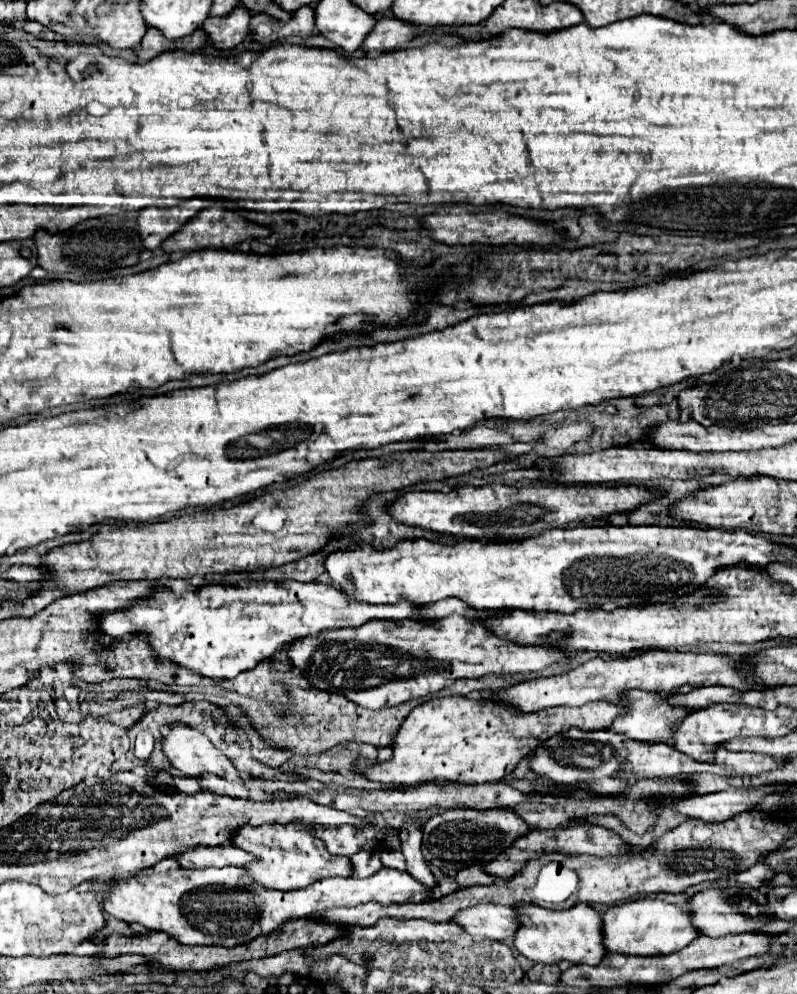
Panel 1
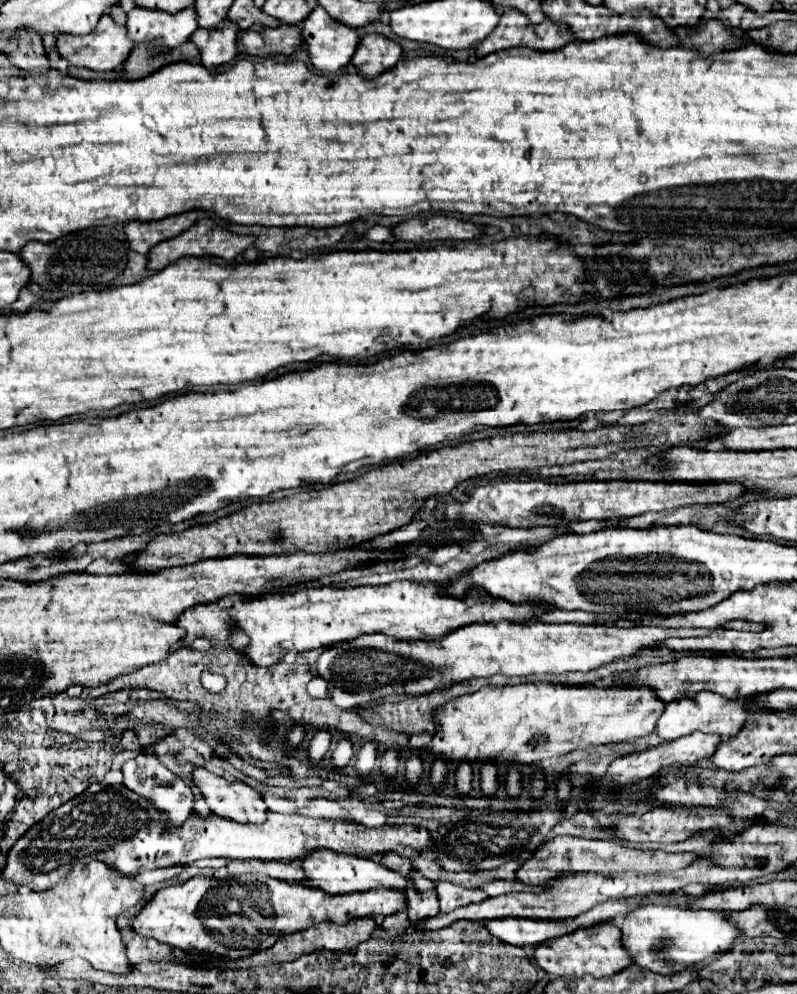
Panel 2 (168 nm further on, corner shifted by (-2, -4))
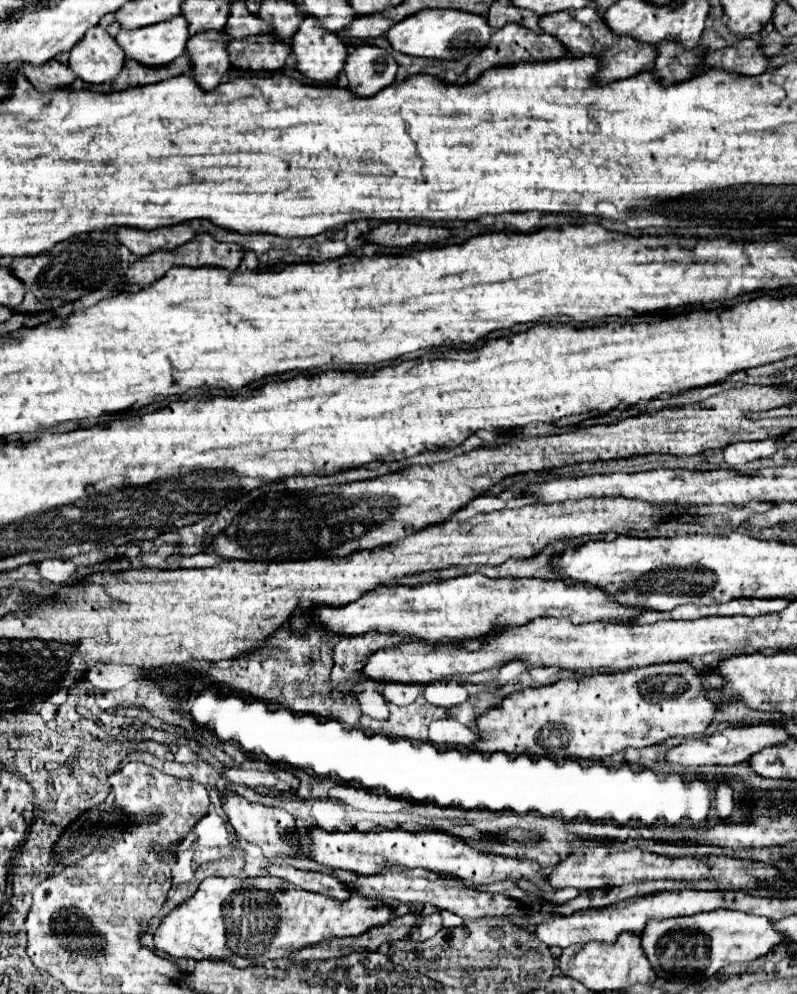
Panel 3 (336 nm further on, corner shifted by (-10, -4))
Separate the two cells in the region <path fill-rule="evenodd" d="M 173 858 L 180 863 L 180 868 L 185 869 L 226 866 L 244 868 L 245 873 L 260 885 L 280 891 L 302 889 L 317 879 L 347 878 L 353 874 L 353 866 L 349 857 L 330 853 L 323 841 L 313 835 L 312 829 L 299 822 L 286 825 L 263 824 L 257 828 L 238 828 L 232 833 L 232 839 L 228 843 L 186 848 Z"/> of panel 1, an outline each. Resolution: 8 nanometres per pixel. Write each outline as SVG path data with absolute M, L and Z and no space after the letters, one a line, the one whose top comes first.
M299 822L238 828L232 833L232 839L228 843L253 855L254 860L249 865L243 866L245 873L268 889L280 891L302 889L317 879L347 878L353 874L349 857L330 853L323 841L313 835L312 829Z
M229 843L209 847L197 845L197 847L186 848L183 852L178 852L173 858L180 863L180 868L185 869L222 868L226 866L243 868L254 860L251 853Z

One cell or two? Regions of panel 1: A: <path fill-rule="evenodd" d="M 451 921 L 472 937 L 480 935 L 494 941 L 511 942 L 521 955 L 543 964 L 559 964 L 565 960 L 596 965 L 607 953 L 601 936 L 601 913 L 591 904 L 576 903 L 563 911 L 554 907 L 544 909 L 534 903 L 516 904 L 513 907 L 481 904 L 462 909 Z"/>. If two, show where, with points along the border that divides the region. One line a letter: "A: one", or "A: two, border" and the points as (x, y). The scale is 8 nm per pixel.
A: two, border (513, 907), (517, 926), (511, 941)

